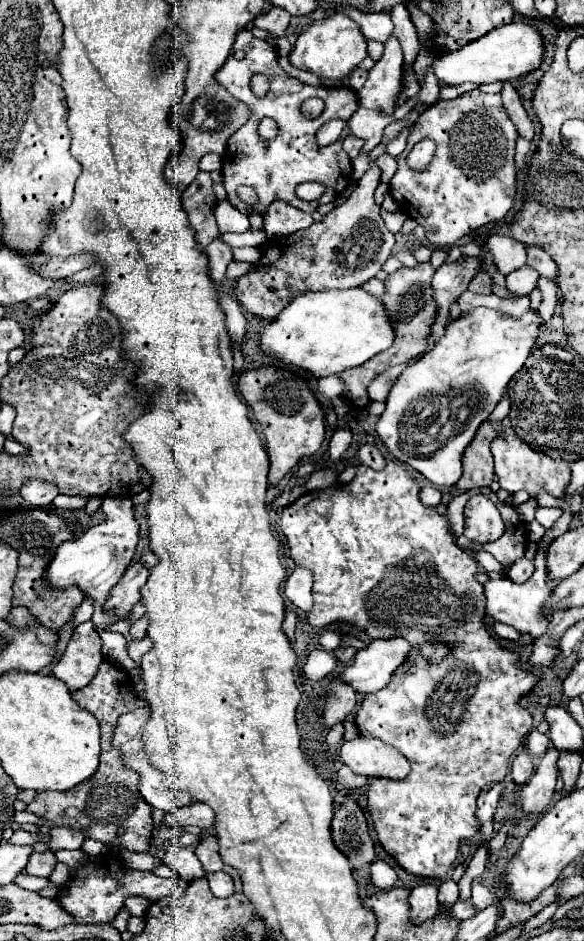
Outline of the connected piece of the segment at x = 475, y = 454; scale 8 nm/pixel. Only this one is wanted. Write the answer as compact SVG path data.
M508 419L496 421L496 423L482 423L474 441L464 449L462 459L462 477L456 483L458 491L468 491L474 487L488 487L494 479L494 459L490 453L490 441L508 427Z

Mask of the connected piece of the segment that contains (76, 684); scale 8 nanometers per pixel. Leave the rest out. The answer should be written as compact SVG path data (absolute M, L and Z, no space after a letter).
M88 621L76 627L64 655L54 665L52 675L64 681L70 693L74 693L92 681L102 661L104 661L102 639Z

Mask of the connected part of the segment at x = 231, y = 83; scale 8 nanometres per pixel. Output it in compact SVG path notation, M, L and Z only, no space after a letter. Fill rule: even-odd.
M242 29L242 33L236 33L234 49L244 49L244 53L246 53L244 59L238 61L230 55L228 61L216 71L216 81L228 93L232 93L236 99L250 105L252 107L252 117L244 127L240 127L228 139L228 147L226 147L226 153L222 157L222 183L226 187L228 201L244 215L250 215L250 213L264 215L268 211L268 205L276 199L286 201L288 205L292 205L300 211L306 211L306 213L316 211L316 207L320 207L324 203L332 203L350 185L352 163L350 163L348 155L344 153L344 149L342 149L342 137L336 143L328 145L328 147L318 147L316 145L316 131L330 119L348 121L352 117L352 113L358 109L356 93L348 87L312 87L312 85L300 83L298 79L290 77L280 67L276 47L270 41L256 39L246 29ZM254 73L264 73L270 79L270 91L262 99L258 99L250 91L250 85L248 85L250 77ZM318 95L322 95L322 101L326 103L326 109L318 119L306 119L300 113L300 103L308 97L318 97ZM264 117L272 117L278 125L278 135L274 139L262 139L258 135L258 125ZM306 181L318 181L318 183L326 185L326 193L322 195L322 199L308 203L308 201L302 201L302 199L296 197L294 189L300 183L306 183ZM238 185L252 185L256 189L258 197L260 197L260 203L256 207L250 207L250 205L242 203L236 197L236 187Z

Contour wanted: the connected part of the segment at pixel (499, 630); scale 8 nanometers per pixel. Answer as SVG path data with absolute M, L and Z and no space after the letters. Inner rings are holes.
M492 623L490 629L492 629L492 633L498 639L510 639L512 641L512 639L518 639L520 637L520 633L514 627L508 627L508 625L502 625L502 623Z

